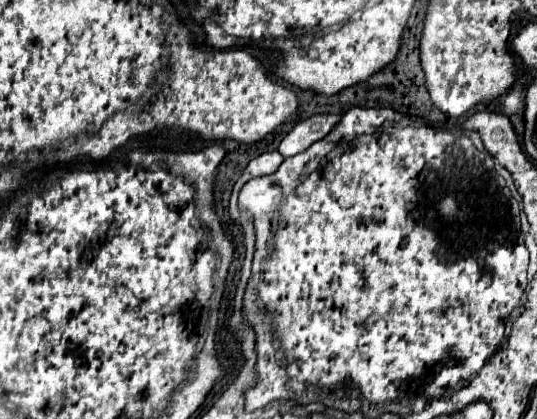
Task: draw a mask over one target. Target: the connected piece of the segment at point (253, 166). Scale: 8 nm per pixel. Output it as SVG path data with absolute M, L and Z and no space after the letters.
M272 150L272 152L266 152L266 154L260 154L256 156L254 160L250 160L250 164L246 166L244 174L238 178L238 182L234 184L234 190L232 190L232 206L234 210L238 210L238 192L242 190L242 186L254 178L254 176L264 176L264 174L272 174L280 168L280 164L284 162L284 156L278 152L278 150Z

